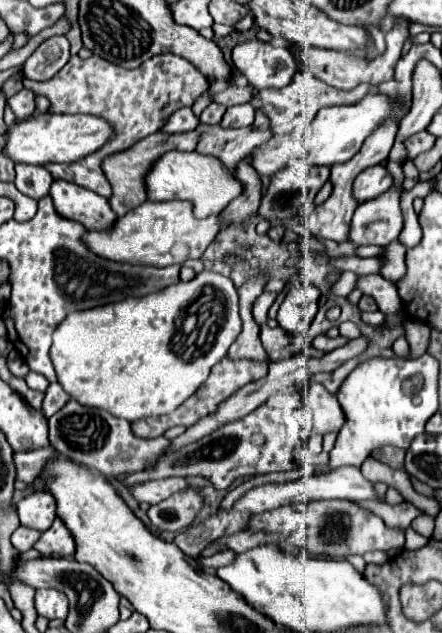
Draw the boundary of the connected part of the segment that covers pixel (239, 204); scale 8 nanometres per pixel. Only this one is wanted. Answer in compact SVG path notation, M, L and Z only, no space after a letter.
M250 156L238 164L236 176L238 176L238 180L244 180L244 192L236 200L232 200L228 204L228 208L224 208L224 212L220 216L224 226L236 226L236 224L242 224L248 218L252 218L254 212L258 210L258 202L262 196L260 176L250 166Z

